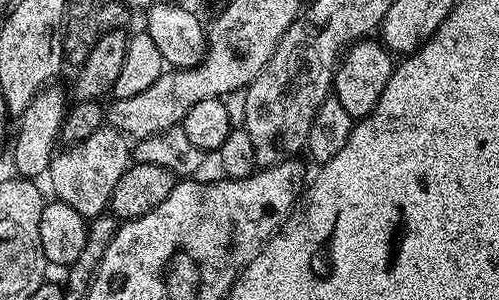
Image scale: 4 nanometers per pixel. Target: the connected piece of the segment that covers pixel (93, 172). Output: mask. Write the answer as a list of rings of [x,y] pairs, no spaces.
[[[104,126],[65,150],[54,157],[47,172],[56,193],[54,195],[60,201],[70,204],[87,220],[98,217],[106,211],[119,176],[123,176],[123,172],[127,172],[131,165],[130,139],[114,128]]]

